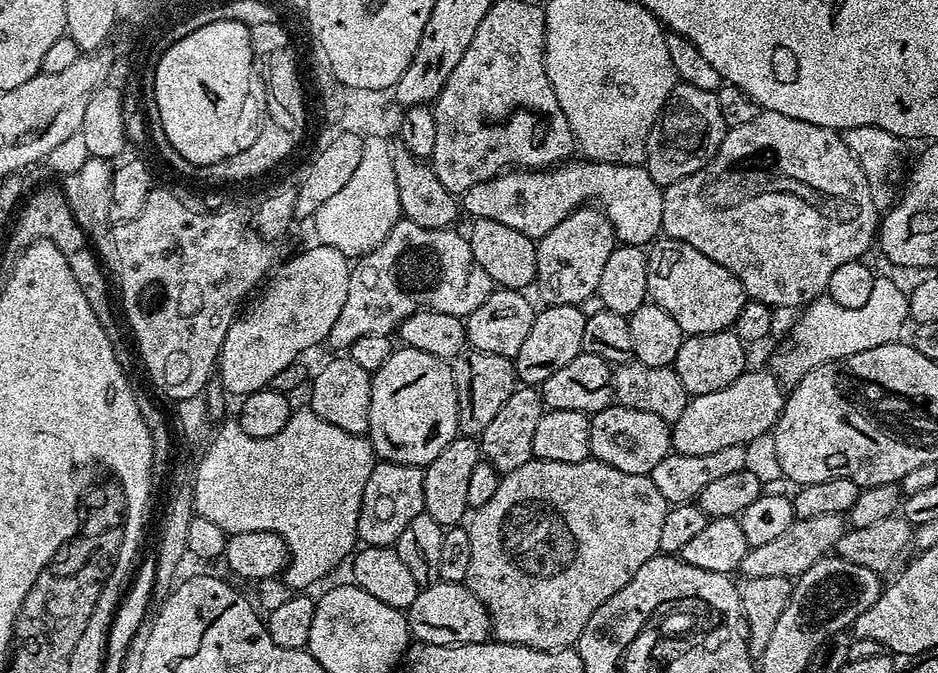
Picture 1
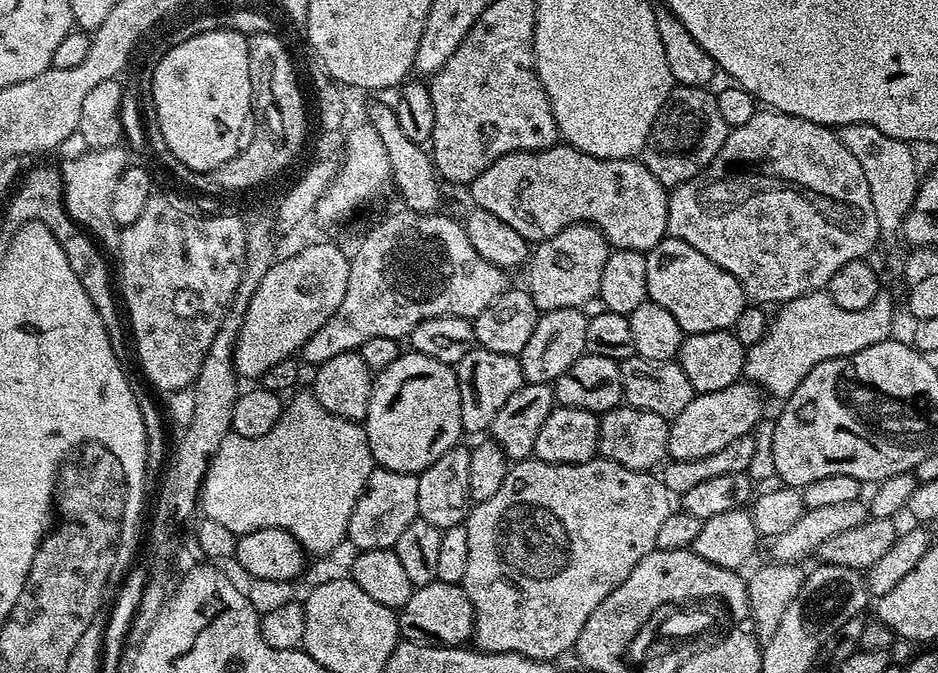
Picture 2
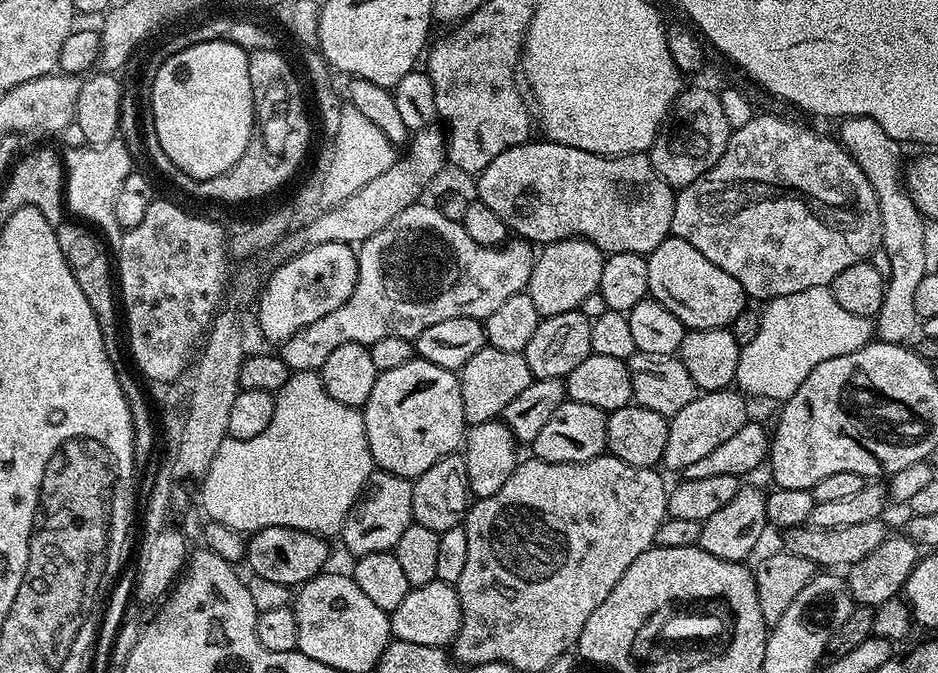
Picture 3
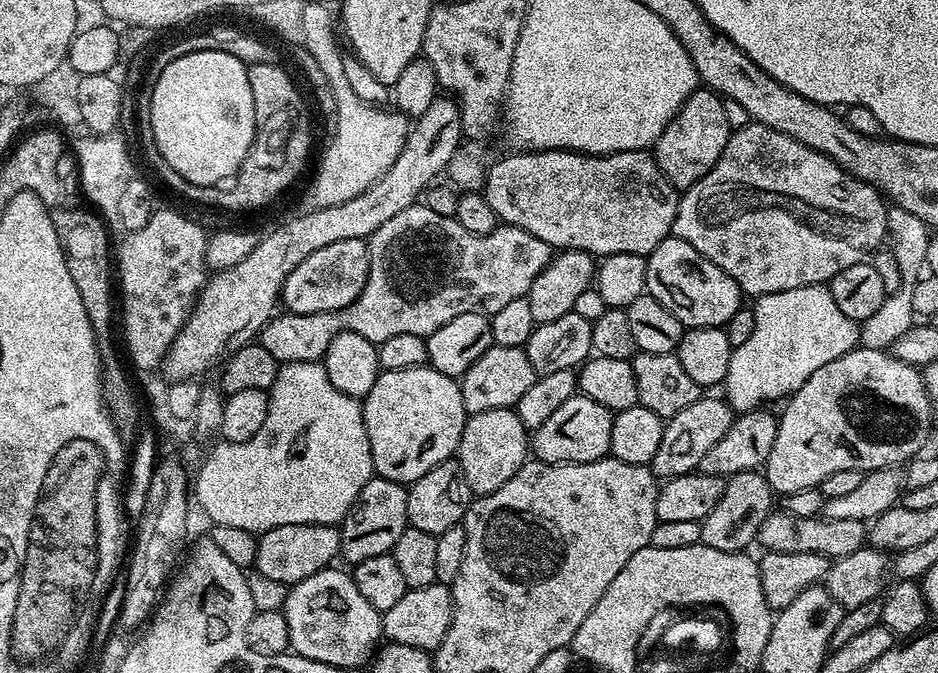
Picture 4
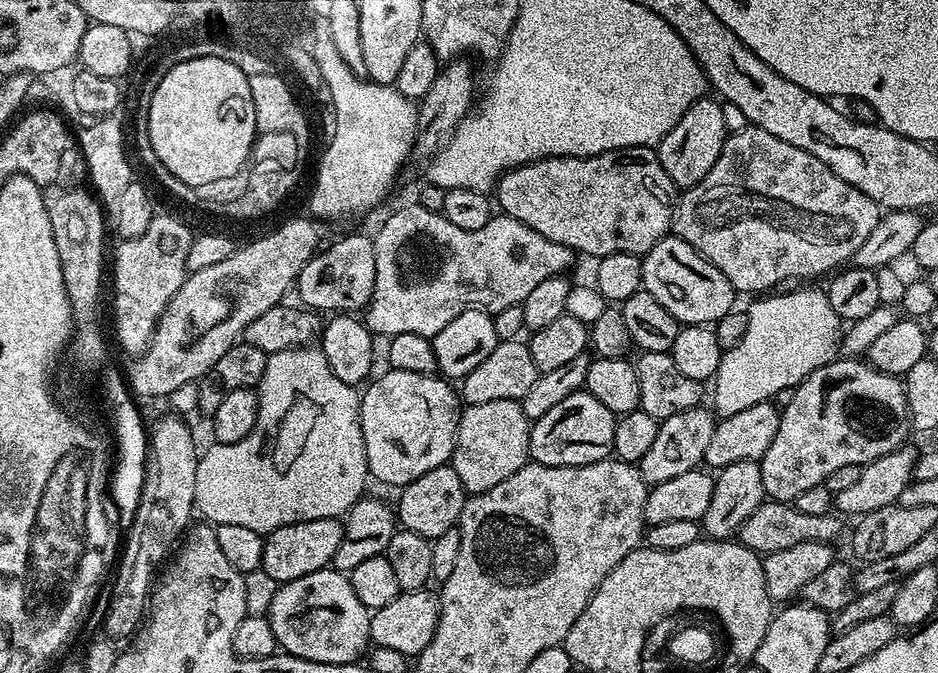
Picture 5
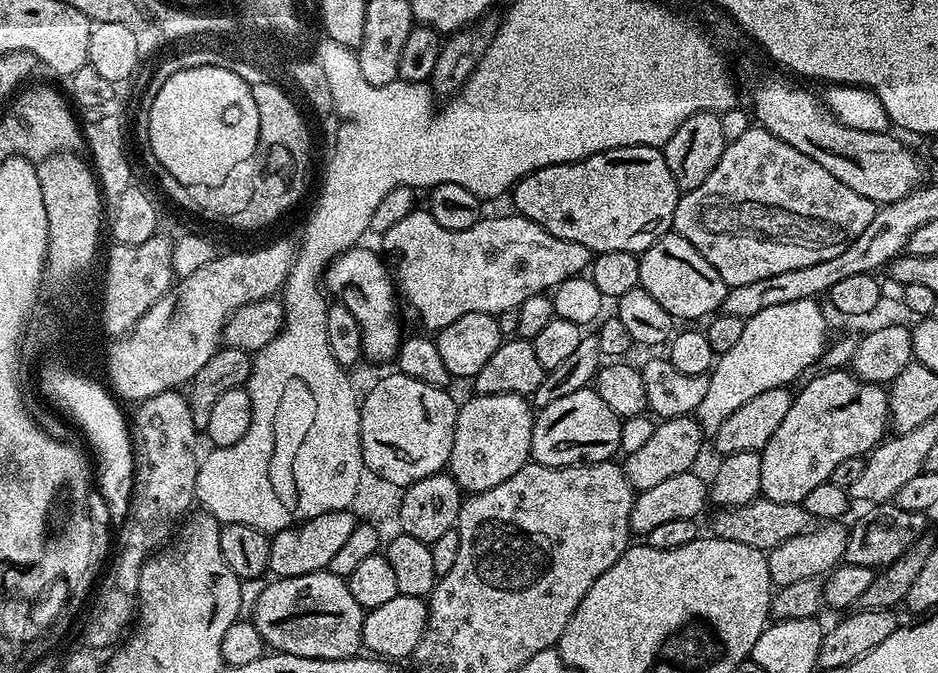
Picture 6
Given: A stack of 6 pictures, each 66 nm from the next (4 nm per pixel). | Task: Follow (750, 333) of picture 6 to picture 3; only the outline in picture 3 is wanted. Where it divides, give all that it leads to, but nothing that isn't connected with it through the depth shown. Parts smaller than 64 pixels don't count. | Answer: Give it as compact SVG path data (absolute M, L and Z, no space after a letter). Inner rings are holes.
M811 288L798 290L798 294L786 294L767 301L759 309L760 325L758 335L748 344L743 345L738 358L735 387L745 397L761 396L764 400L789 400L810 378L810 370L822 362L830 362L830 358L838 358L842 354L850 354L862 346L873 343L874 324L869 317L850 314L850 310L842 310L838 302L834 302L834 294L828 288Z

